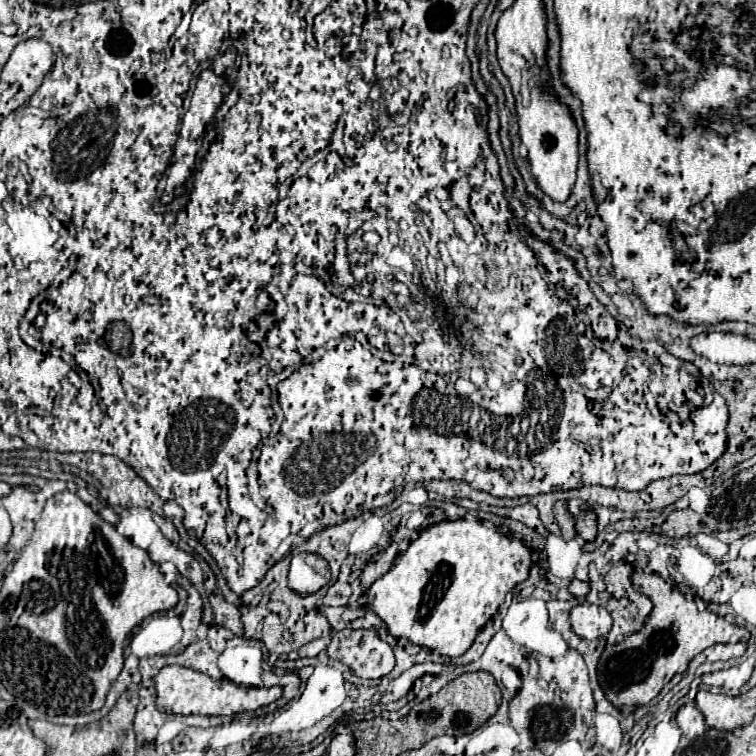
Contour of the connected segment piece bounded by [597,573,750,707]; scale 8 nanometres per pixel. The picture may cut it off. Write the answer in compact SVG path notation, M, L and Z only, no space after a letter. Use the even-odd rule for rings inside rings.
M635 573L633 587L639 587L639 591L653 601L653 611L647 619L649 623L645 623L641 631L625 637L621 643L607 645L597 667L601 689L615 707L647 705L659 695L675 673L683 673L687 663L707 647L750 638L745 627L727 623L711 611L699 611L697 605L687 599L673 581L667 581L655 573Z

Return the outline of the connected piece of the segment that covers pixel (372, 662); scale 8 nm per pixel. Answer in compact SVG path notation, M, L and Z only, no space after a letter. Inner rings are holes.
M341 629L333 635L327 655L345 663L357 677L381 679L395 665L393 649L369 629Z

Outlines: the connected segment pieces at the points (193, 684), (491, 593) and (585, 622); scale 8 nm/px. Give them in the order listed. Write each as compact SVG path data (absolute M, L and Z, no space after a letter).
M167 665L155 675L157 709L179 715L236 715L243 711L255 711L281 697L281 687L241 687L229 679L215 681L205 673L199 673L181 665Z
M441 521L425 529L407 551L397 557L395 565L369 587L367 599L393 637L405 637L415 645L437 649L447 657L461 657L471 647L481 627L497 613L505 595L529 577L529 569L531 549L521 539L507 537L499 533L497 527L485 525L483 521Z
M585 601L571 609L571 627L579 637L587 641L607 635L611 625L613 625L613 619L607 613L607 609L601 605L593 605Z

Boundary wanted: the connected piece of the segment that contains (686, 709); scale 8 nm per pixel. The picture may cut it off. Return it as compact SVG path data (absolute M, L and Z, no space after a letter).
M685 703L679 711L677 711L677 723L681 727L681 731L693 739L693 737L699 737L705 733L705 719L703 719L703 713L695 707L695 703Z

